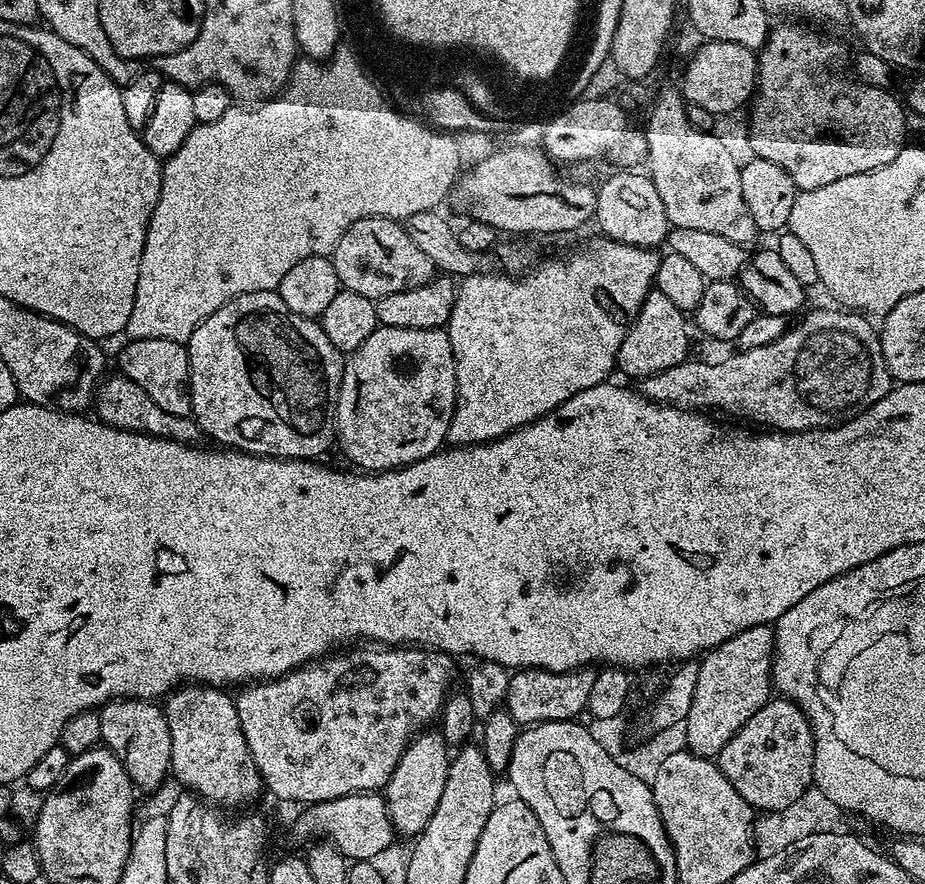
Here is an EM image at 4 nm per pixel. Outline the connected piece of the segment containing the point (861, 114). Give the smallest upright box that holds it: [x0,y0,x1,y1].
[748,22,908,192]

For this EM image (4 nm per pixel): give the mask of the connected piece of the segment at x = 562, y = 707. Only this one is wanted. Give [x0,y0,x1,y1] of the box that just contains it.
[506,666,597,726]

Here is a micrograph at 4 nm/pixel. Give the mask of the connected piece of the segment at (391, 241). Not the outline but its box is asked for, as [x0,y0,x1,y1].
[330,216,438,302]

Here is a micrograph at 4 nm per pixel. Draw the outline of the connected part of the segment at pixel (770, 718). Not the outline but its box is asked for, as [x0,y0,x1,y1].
[718,699,816,812]

